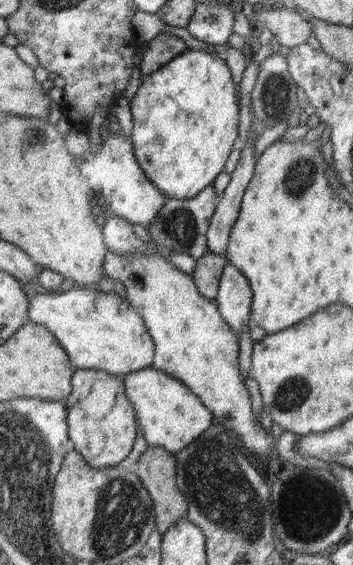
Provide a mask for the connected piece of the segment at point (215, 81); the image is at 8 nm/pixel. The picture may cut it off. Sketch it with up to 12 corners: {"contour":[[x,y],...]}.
{"contour":[[222,56],[144,75],[130,139],[169,199],[199,194],[238,142]]}

